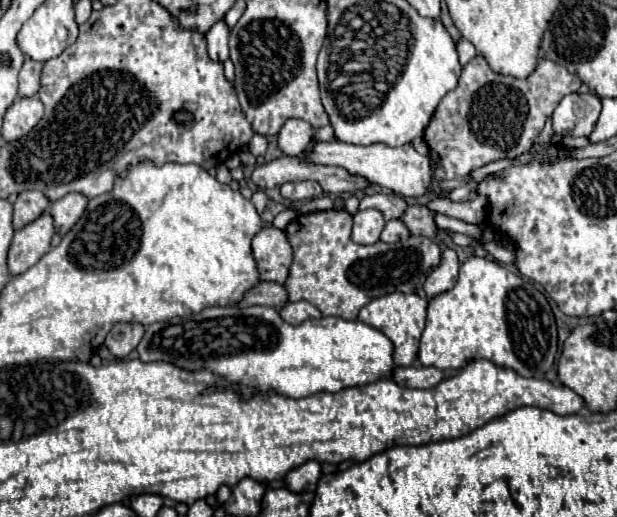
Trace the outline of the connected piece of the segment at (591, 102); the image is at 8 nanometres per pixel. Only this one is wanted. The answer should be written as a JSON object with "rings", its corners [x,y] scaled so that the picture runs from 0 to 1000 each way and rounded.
{"rings":[[[921,182],[895,221],[895,244],[904,259],[953,263],[953,251],[972,224],[972,190],[966,182]]]}

